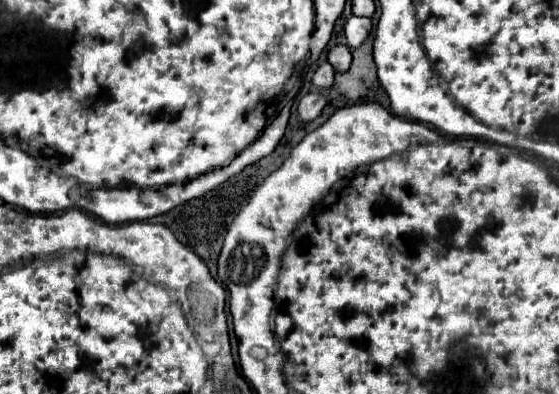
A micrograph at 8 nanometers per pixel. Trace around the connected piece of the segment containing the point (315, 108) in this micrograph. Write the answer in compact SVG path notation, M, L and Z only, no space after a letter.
M311 92L311 94L303 96L301 102L299 102L299 108L297 108L299 118L303 122L311 122L321 114L323 106L325 106L325 98L321 94L317 94L317 92Z

